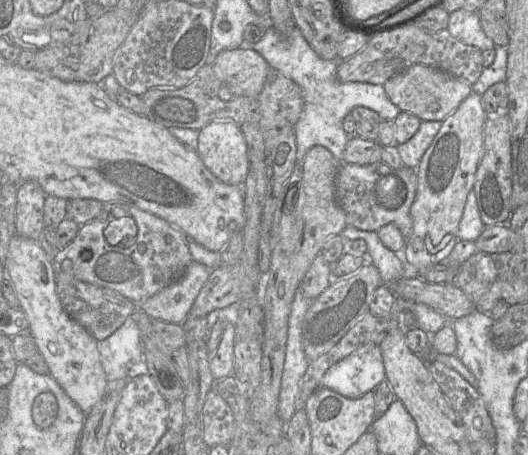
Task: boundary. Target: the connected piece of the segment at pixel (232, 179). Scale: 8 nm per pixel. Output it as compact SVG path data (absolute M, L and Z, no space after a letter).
M214 120L199 130L196 150L207 169L227 185L242 186L250 169L247 143L237 123L232 120Z

